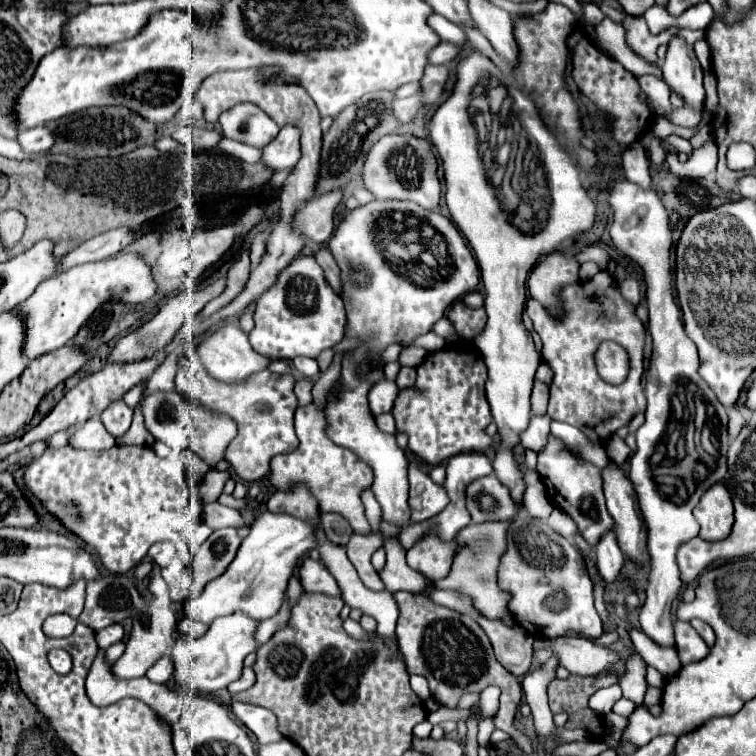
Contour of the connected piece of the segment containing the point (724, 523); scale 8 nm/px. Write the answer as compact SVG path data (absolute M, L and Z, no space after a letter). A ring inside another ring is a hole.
M723 484L711 486L711 490L703 494L699 506L695 506L693 514L701 526L699 538L711 542L727 538L733 528L733 502L729 490Z

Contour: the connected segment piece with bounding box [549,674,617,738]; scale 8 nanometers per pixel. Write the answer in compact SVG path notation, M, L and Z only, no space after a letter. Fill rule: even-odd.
M615 674L569 676L567 680L553 680L549 684L549 706L553 712L569 714L569 724L565 724L565 728L585 728L593 738L601 738L605 734L603 718L595 714L587 702L593 692L615 682Z

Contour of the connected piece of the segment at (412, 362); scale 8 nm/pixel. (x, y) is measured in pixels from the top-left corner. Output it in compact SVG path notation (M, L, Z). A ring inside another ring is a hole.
M405 348L403 352L401 352L401 356L399 356L399 364L401 366L419 366L425 358L427 358L427 350L423 350L423 348Z

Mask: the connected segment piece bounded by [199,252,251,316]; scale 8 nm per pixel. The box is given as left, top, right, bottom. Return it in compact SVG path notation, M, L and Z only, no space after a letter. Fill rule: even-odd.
M241 252L235 260L237 260L237 262L231 262L231 268L229 268L229 274L227 274L227 290L225 290L223 294L219 294L215 300L211 300L211 302L203 308L203 312L201 312L199 316L203 316L203 314L213 314L213 310L223 308L223 304L231 302L231 298L235 298L235 296L239 294L239 290L243 290L247 278L249 278L249 270L251 270L251 268L249 268L249 252Z

